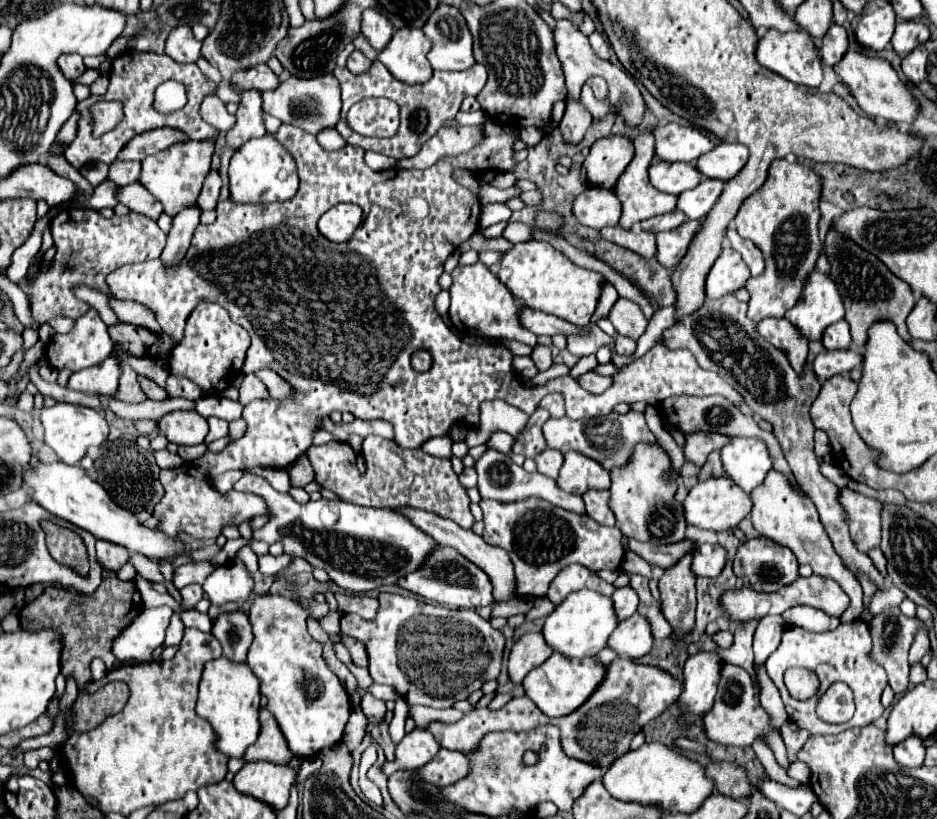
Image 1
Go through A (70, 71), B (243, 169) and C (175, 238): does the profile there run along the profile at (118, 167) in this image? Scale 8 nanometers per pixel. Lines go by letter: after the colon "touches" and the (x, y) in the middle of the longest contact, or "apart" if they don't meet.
A: apart
B: apart
C: apart

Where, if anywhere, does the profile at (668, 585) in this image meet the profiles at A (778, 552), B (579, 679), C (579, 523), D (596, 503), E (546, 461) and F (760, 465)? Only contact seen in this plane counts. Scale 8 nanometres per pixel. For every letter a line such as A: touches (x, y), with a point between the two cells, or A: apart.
A: apart
B: apart
C: apart
D: apart
E: apart
F: apart

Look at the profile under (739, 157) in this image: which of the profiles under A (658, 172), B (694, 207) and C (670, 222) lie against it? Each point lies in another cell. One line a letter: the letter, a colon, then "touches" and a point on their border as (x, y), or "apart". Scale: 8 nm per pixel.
A: touches (698, 170)
B: touches (714, 178)
C: apart

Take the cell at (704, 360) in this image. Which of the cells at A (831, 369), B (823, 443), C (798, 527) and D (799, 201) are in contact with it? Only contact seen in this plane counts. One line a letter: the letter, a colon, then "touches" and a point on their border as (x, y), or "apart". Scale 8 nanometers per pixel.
A: touches (816, 374)
B: touches (813, 446)
C: touches (826, 533)
D: touches (747, 315)

